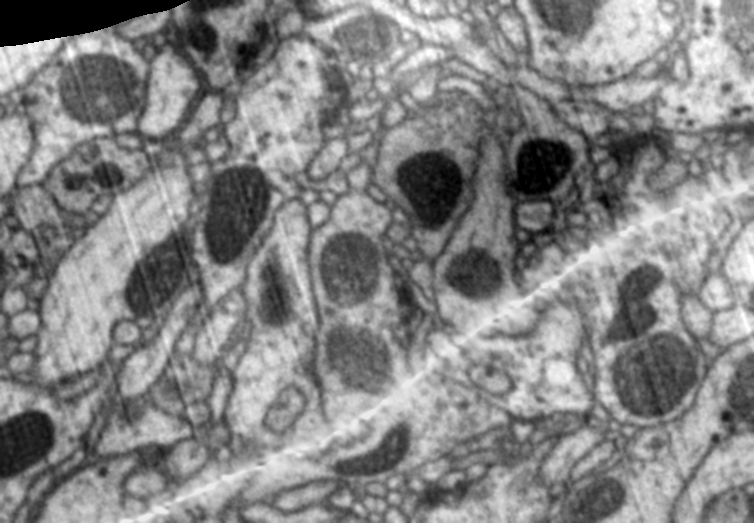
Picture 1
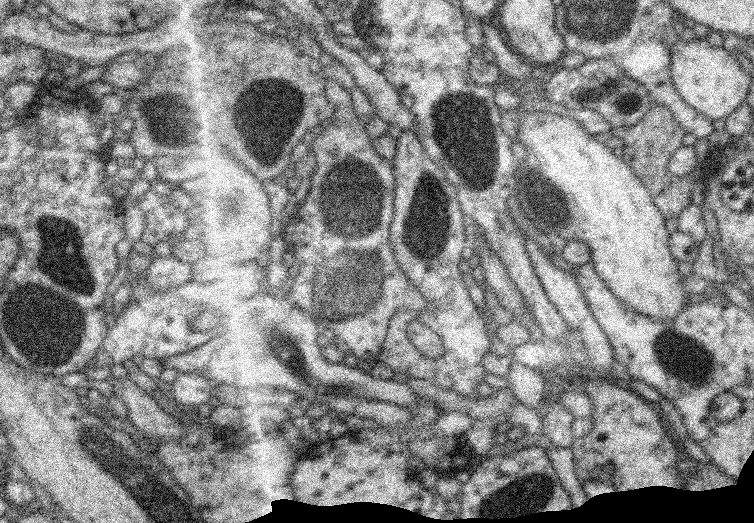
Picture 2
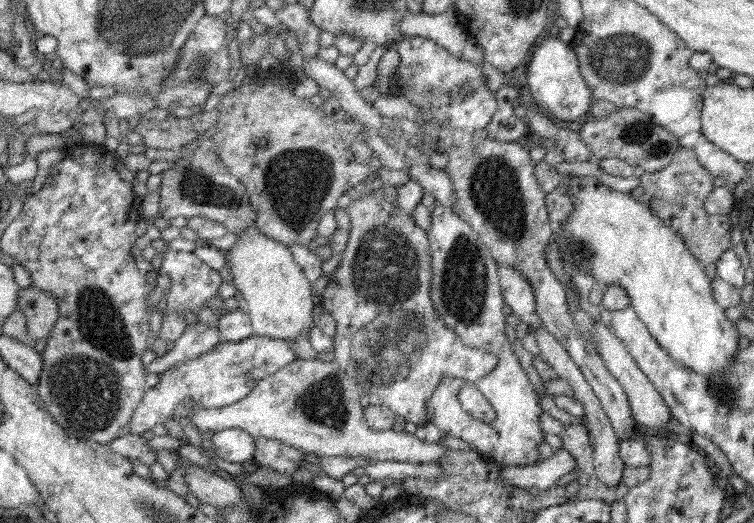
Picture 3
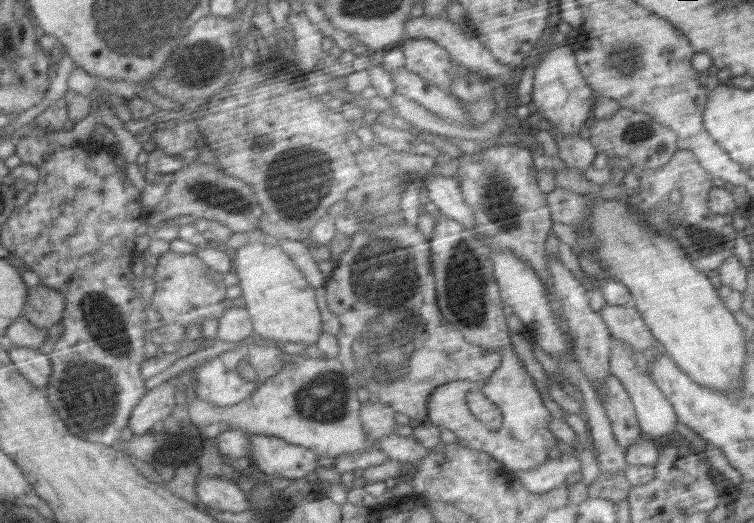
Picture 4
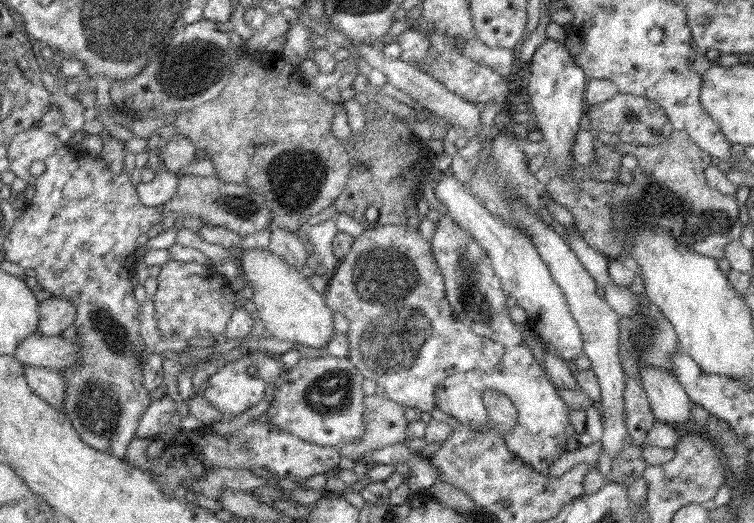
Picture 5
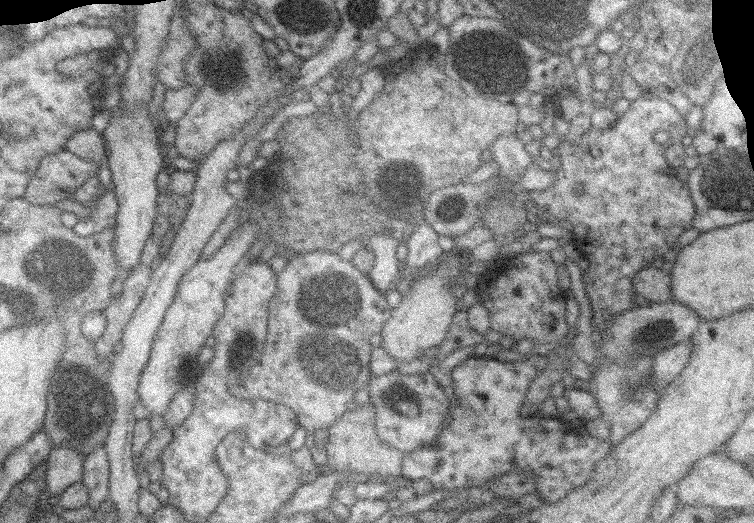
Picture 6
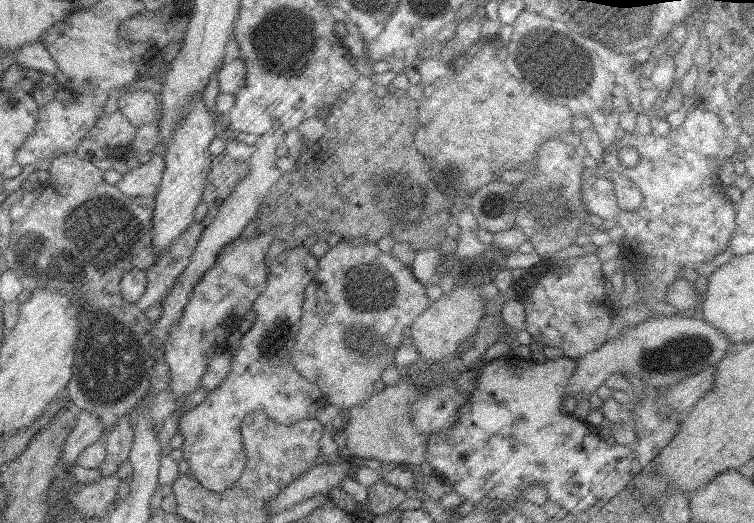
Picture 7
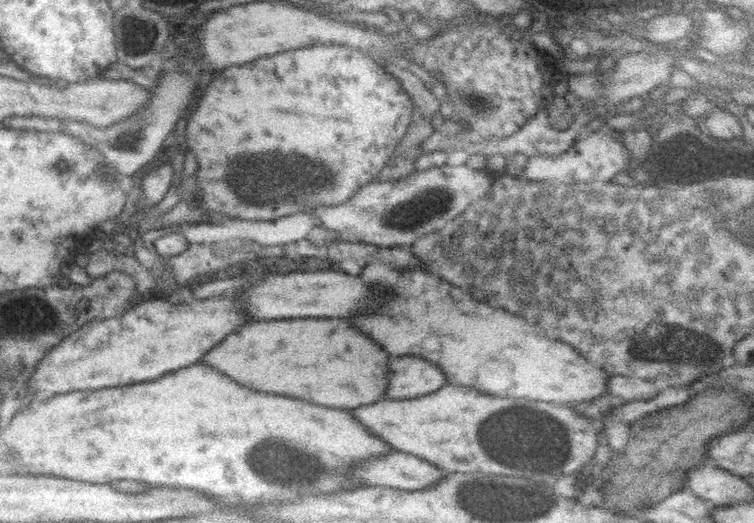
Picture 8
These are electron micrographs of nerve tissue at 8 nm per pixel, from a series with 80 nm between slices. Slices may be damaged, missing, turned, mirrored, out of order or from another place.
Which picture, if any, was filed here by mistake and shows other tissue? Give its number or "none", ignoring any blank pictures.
8

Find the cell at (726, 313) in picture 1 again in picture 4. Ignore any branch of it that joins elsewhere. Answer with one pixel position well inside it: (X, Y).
(35, 364)

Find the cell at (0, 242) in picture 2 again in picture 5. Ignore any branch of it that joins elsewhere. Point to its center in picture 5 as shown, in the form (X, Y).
(56, 313)

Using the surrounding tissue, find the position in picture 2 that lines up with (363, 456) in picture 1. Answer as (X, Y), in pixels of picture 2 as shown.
(328, 378)

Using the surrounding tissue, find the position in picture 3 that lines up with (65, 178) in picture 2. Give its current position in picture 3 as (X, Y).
(94, 243)

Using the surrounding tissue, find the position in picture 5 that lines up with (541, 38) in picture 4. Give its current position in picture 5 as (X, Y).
(530, 26)

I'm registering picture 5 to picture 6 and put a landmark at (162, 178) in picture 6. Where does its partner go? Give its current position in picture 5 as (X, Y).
(533, 135)

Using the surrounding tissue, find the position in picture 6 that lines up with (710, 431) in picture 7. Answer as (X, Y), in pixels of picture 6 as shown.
(682, 413)

